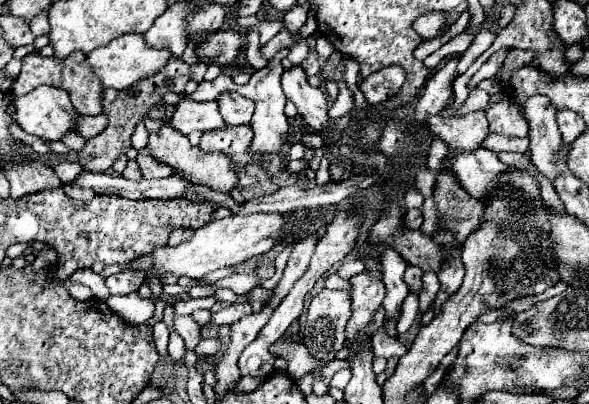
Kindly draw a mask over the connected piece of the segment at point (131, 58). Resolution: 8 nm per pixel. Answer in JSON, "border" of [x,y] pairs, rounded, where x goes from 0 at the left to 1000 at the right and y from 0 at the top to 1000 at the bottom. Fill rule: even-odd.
{"border":[[[239,84],[202,89],[195,99],[188,99],[188,109],[148,134],[148,153],[158,163],[161,183],[171,193],[175,213],[195,218],[195,223],[216,223],[216,218],[229,213],[233,203],[270,183],[280,168],[280,158],[287,153],[287,144],[290,144],[290,129],[284,119],[263,124],[263,119],[250,114],[250,104],[243,99]]]}

